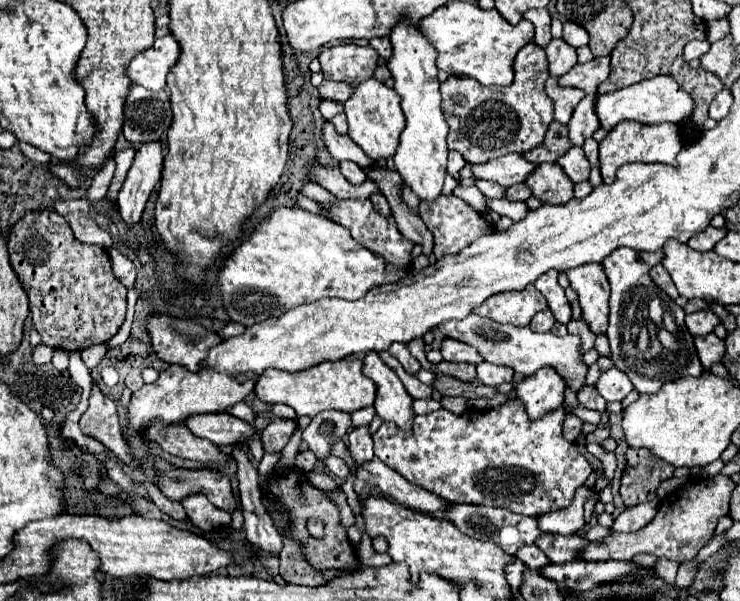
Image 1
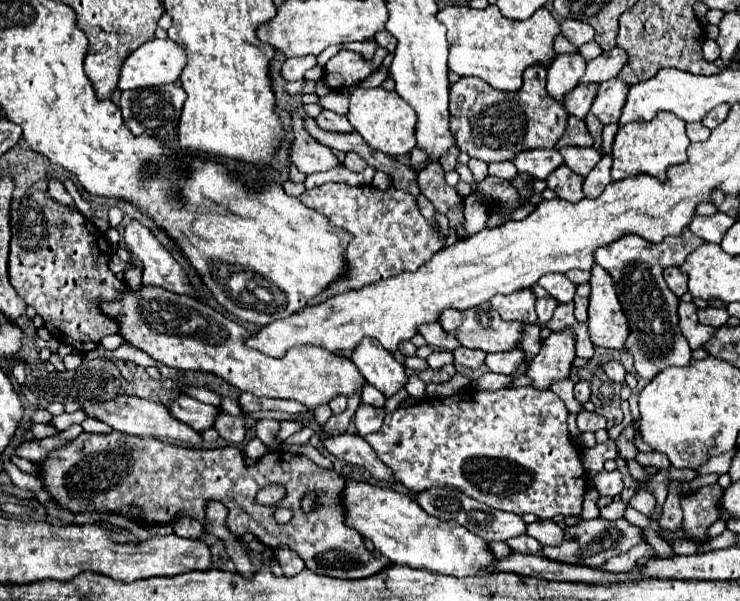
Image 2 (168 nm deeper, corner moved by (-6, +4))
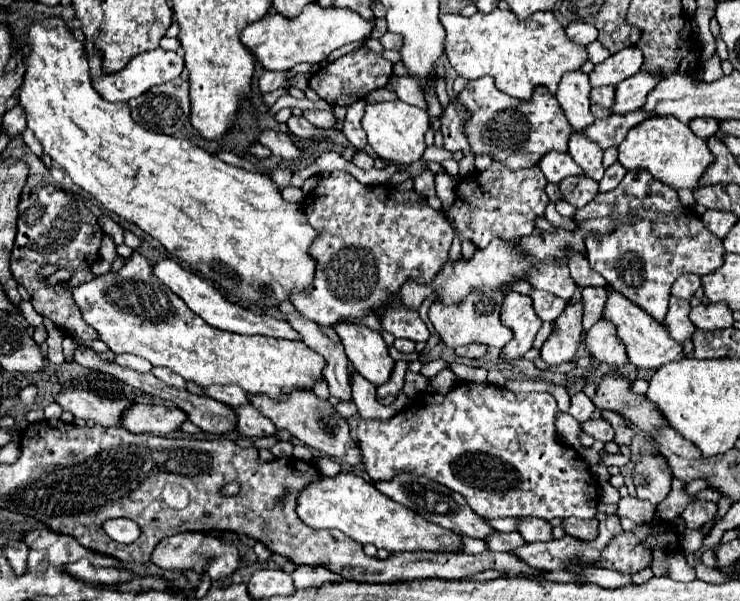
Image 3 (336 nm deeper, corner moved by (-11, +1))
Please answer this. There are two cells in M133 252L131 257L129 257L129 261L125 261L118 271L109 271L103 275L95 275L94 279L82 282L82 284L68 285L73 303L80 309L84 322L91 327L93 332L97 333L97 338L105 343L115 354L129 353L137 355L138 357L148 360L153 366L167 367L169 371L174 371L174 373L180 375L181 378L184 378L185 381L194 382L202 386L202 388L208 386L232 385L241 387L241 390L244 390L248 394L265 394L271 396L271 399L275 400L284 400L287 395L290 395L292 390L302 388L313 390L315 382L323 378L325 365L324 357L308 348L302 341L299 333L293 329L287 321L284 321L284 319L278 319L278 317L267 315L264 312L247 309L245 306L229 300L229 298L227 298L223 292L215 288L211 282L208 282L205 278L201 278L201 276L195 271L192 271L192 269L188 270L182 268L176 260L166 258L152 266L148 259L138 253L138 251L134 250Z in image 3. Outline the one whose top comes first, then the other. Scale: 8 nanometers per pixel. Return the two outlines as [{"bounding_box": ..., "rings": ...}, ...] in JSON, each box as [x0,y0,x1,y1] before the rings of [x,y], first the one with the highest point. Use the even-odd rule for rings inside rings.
[{"bounding_box":[68,250,325,400],"rings":[[[134,250],[133,252],[134,253],[131,254],[131,257],[129,257],[129,261],[125,261],[118,271],[109,271],[103,275],[95,275],[94,279],[82,282],[82,284],[68,285],[73,303],[77,305],[78,309],[80,309],[84,322],[91,327],[93,332],[97,333],[97,338],[105,343],[105,345],[115,354],[129,353],[137,355],[138,357],[148,360],[153,366],[167,367],[169,371],[174,371],[174,373],[180,375],[181,378],[184,378],[185,381],[194,382],[202,386],[202,388],[208,386],[232,385],[241,387],[241,390],[244,390],[248,394],[265,394],[271,396],[271,399],[275,400],[284,400],[287,395],[290,395],[292,390],[302,388],[313,390],[315,382],[320,378],[323,378],[325,365],[324,357],[317,354],[316,351],[312,351],[312,349],[308,348],[303,341],[277,339],[276,337],[259,334],[240,335],[209,326],[208,323],[204,322],[204,319],[200,318],[199,315],[196,315],[196,312],[193,312],[188,308],[186,302],[181,297],[178,297],[176,293],[173,293],[171,289],[166,287],[166,285],[163,285],[162,282],[156,278],[156,275],[153,273],[153,266],[149,263],[146,257],[138,253],[138,251]]]},{"bounding_box":[153,258,302,341],"rings":[[[166,258],[157,262],[153,266],[153,273],[163,285],[166,285],[173,293],[181,297],[190,310],[196,312],[196,315],[199,315],[200,318],[204,319],[204,322],[208,323],[209,326],[215,327],[215,329],[240,335],[259,334],[276,337],[277,339],[302,341],[299,333],[284,319],[278,319],[278,317],[267,315],[264,312],[247,309],[245,306],[229,300],[211,282],[201,278],[192,269],[182,268],[176,260]]]}]

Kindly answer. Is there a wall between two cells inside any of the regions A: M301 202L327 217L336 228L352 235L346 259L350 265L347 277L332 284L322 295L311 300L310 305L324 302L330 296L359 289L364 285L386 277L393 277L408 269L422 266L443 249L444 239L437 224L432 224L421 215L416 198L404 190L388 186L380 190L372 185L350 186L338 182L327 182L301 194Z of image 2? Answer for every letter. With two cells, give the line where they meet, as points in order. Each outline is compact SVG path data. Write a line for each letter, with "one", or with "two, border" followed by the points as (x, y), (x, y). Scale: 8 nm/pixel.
A: one

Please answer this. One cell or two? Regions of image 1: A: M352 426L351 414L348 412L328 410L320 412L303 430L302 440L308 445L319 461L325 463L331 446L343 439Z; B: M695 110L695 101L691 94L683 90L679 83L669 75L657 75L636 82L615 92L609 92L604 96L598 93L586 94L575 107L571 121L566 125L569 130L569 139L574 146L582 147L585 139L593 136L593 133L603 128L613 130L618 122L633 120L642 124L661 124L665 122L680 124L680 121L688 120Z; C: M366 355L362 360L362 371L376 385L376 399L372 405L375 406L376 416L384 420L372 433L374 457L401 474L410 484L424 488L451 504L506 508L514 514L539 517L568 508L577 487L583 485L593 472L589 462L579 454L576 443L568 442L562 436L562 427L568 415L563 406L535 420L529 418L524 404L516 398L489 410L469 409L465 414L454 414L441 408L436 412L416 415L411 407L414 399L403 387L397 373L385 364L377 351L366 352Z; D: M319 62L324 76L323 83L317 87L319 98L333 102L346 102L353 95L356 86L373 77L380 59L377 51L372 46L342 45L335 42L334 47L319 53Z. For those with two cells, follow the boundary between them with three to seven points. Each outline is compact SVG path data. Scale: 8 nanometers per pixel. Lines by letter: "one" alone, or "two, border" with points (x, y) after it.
A: one
B: two, border (599, 96), (593, 106), (600, 127)
C: two, border (416, 415), (412, 419), (411, 427), (408, 430), (399, 428), (393, 422), (384, 421)
D: two, border (324, 79), (346, 81), (354, 87)

